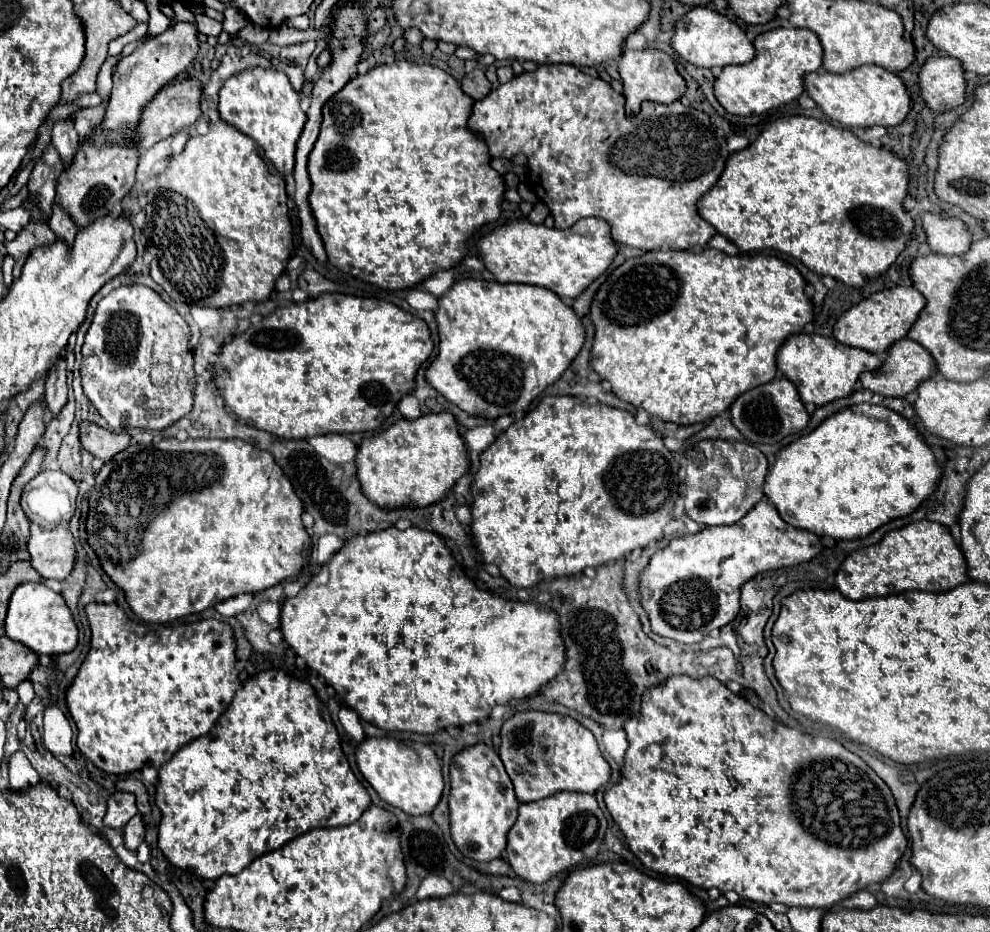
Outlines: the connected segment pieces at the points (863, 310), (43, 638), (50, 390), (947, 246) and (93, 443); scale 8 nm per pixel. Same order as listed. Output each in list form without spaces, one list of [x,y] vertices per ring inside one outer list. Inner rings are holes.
[[[893,287],[883,289],[859,305],[845,311],[833,327],[833,337],[849,347],[873,351],[875,355],[885,355],[893,343],[907,337],[909,329],[917,321],[921,309],[925,307],[925,297],[915,287]]]
[[[23,583],[13,591],[5,619],[5,631],[7,637],[27,645],[37,655],[51,655],[51,657],[71,653],[77,647],[79,637],[77,625],[63,597],[51,591],[45,583]]]
[[[63,357],[49,371],[47,385],[45,385],[45,403],[55,417],[67,405],[67,381],[65,381],[65,359]]]
[[[921,213],[921,217],[923,229],[927,233],[927,243],[933,253],[963,255],[971,249],[973,235],[961,219],[947,217],[945,213]]]
[[[95,423],[81,425],[81,445],[91,455],[111,461],[117,453],[125,451],[131,445],[131,437],[127,433],[113,433],[97,427]]]

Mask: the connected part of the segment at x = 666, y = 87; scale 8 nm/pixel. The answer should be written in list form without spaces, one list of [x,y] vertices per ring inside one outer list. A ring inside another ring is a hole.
[[[625,49],[623,57],[619,61],[619,73],[625,87],[625,111],[631,119],[635,113],[641,111],[643,101],[655,101],[655,103],[673,103],[681,99],[687,91],[685,79],[677,73],[677,67],[673,59],[657,49],[643,49],[643,51],[631,51]]]

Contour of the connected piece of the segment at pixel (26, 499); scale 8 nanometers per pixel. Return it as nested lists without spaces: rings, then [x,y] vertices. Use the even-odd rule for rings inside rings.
[[[41,471],[31,479],[21,497],[21,505],[31,523],[43,529],[67,525],[75,515],[77,505],[77,481],[63,471]]]

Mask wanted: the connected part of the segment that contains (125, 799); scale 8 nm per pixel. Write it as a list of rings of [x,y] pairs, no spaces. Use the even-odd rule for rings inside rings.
[[[115,791],[107,801],[107,815],[105,815],[103,823],[111,829],[121,829],[123,825],[127,825],[127,821],[133,815],[137,815],[135,795],[125,793],[125,791]]]

